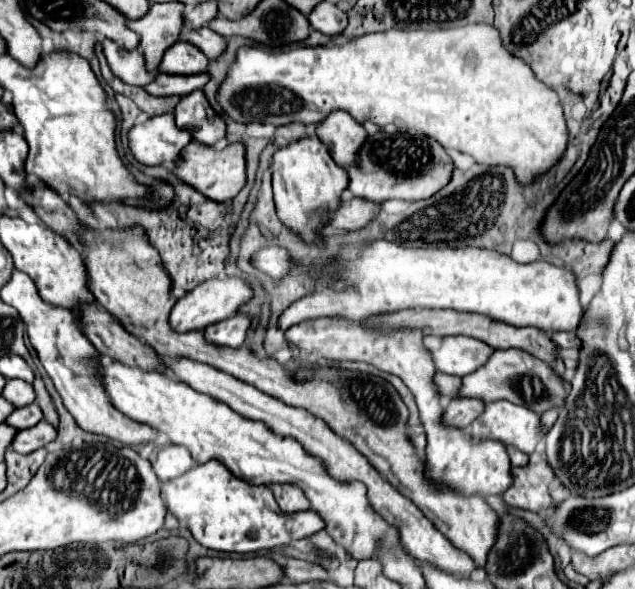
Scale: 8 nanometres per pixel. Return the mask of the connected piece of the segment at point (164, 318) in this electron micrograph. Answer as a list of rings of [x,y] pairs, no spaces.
[[[87,227],[81,241],[87,249],[85,265],[91,277],[91,293],[131,335],[143,339],[163,357],[187,357],[207,363],[251,383],[259,391],[277,397],[291,407],[303,407],[323,419],[337,435],[349,439],[399,493],[409,497],[457,549],[469,553],[477,567],[485,565],[487,553],[497,541],[497,513],[479,495],[461,497],[461,493],[439,493],[439,489],[423,477],[423,459],[417,457],[407,435],[409,409],[389,381],[377,375],[337,369],[331,365],[319,365],[311,371],[307,381],[295,381],[295,377],[287,373],[287,367],[277,359],[259,359],[247,347],[219,349],[219,345],[211,345],[203,337],[203,331],[197,329],[191,333],[175,333],[169,325],[169,313],[173,309],[171,279],[163,269],[159,253],[147,243],[141,227],[133,227],[131,231],[95,231]]]

